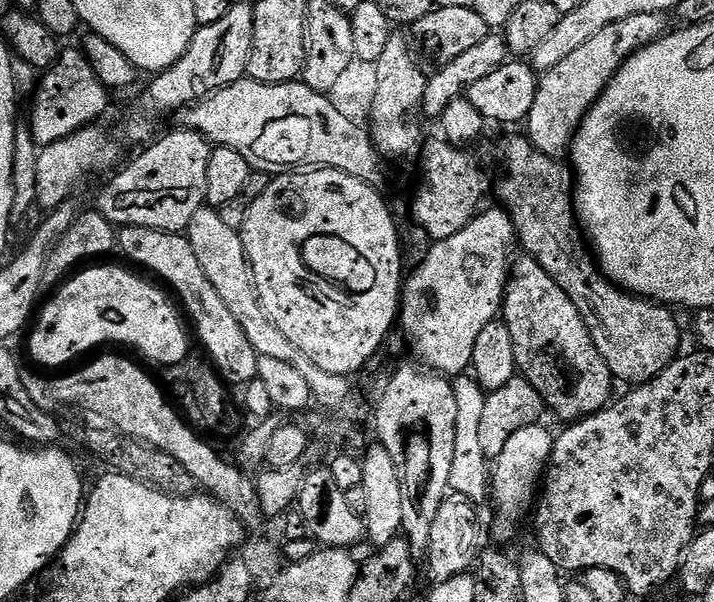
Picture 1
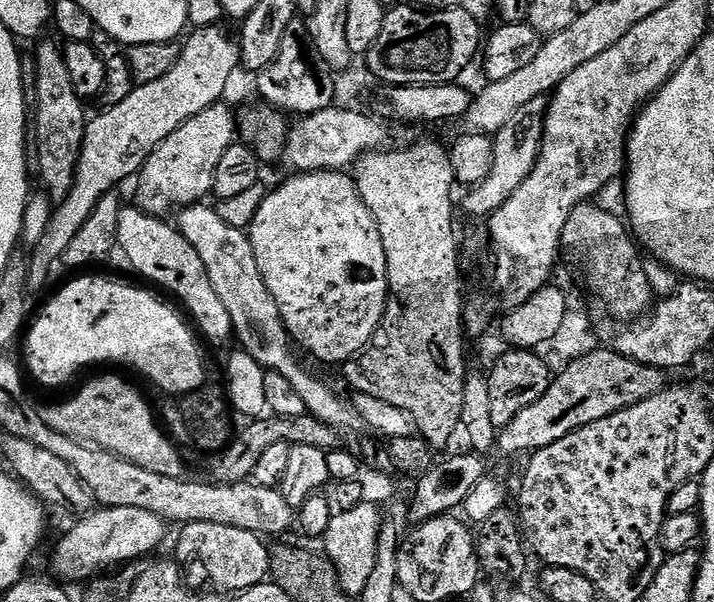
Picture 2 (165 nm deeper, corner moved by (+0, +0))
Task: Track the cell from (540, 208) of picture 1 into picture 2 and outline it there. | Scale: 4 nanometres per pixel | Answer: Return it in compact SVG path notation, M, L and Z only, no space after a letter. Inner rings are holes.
M596 202L579 204L570 214L570 218L564 227L564 233L560 239L563 251L572 252L572 256L578 263L584 264L584 276L588 279L588 288L604 303L604 308L619 322L632 322L645 315L653 307L652 280L640 261L641 249L638 247L629 225L623 219L620 220L612 212L599 208Z

